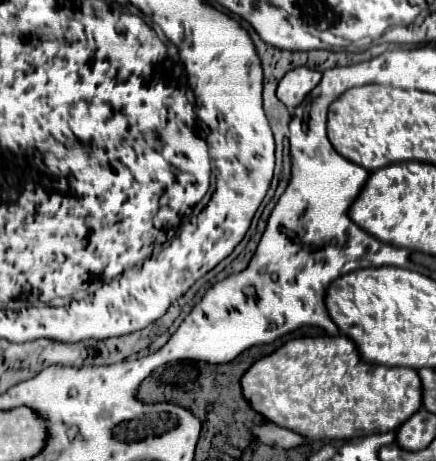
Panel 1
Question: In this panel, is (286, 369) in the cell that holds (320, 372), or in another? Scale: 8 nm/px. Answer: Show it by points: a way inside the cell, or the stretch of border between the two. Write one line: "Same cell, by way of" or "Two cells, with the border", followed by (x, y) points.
Same cell, by way of (303, 371)

